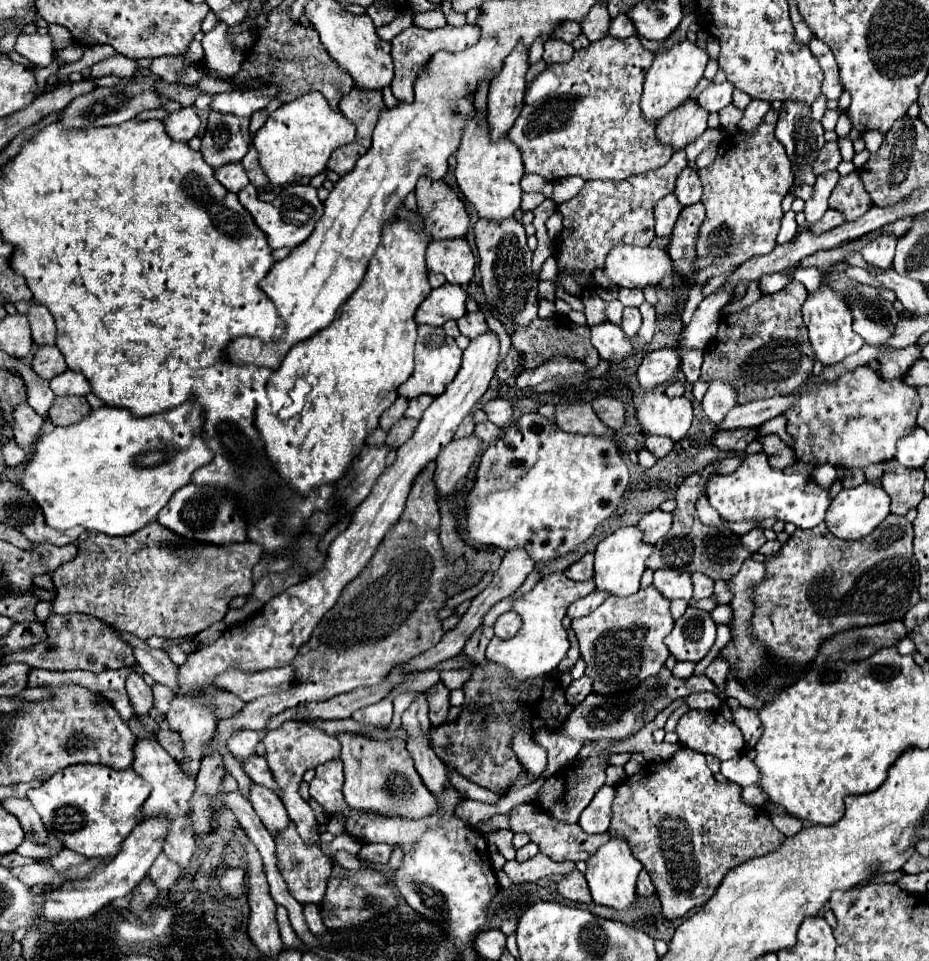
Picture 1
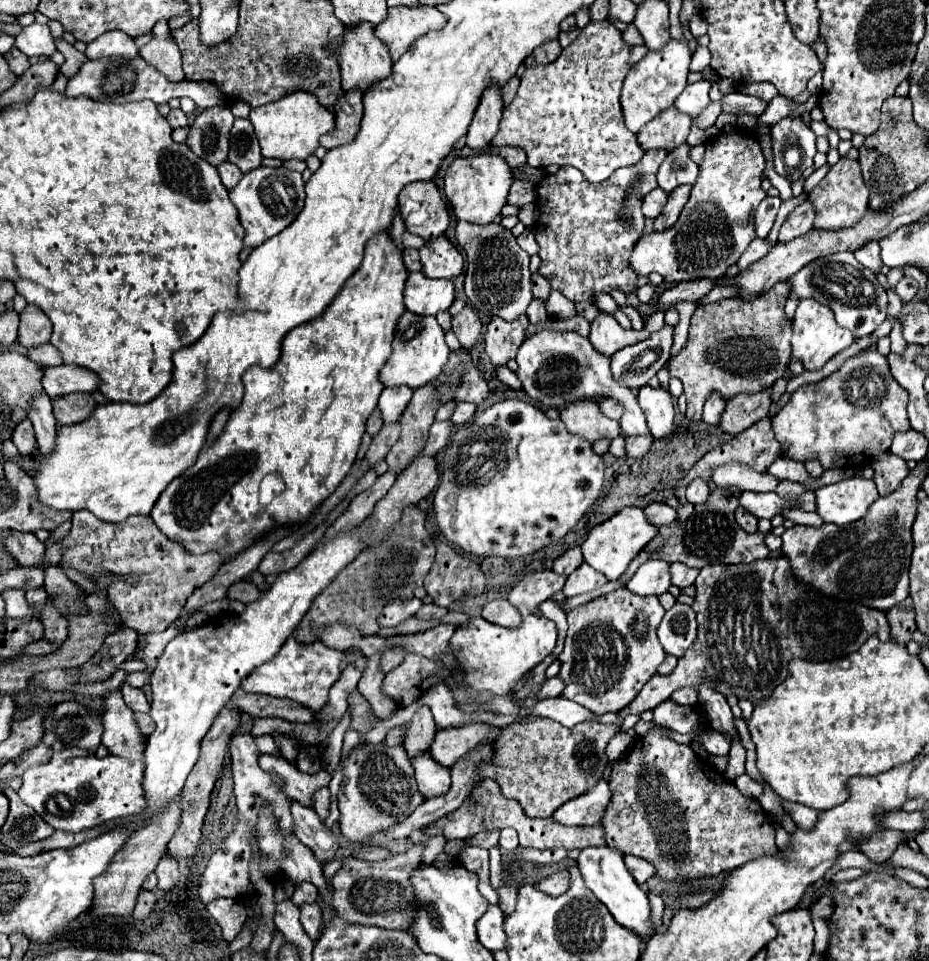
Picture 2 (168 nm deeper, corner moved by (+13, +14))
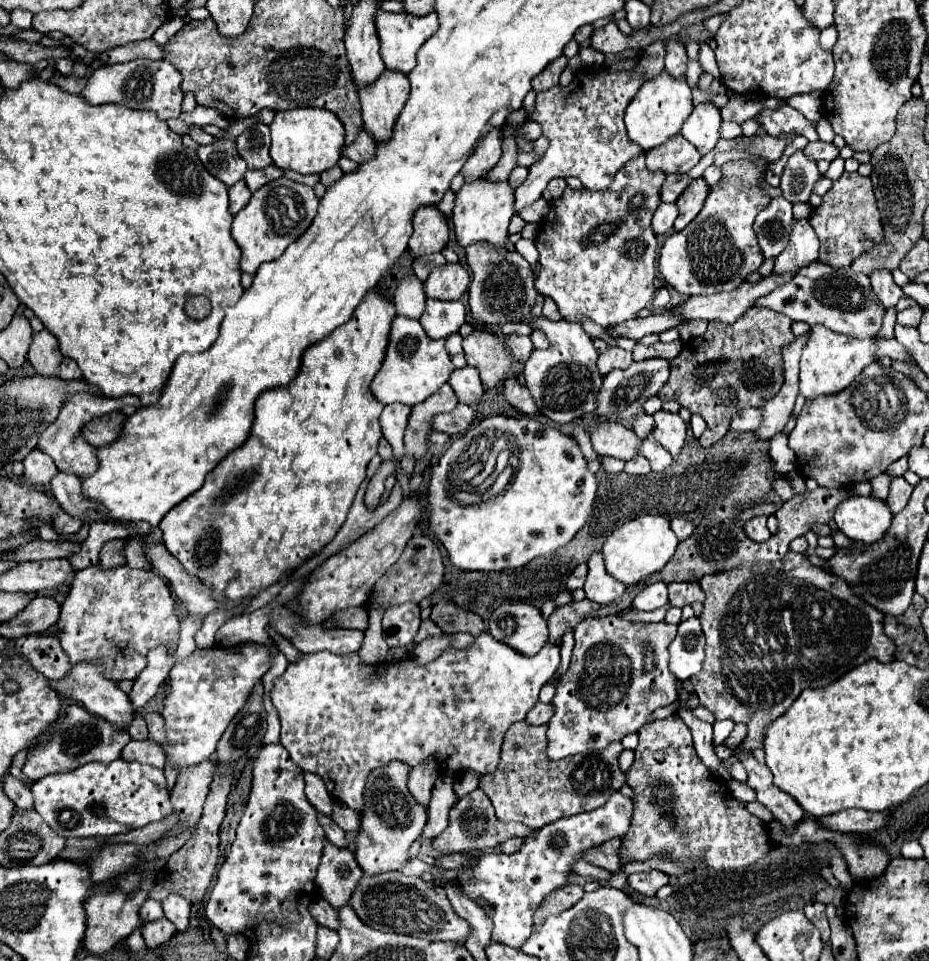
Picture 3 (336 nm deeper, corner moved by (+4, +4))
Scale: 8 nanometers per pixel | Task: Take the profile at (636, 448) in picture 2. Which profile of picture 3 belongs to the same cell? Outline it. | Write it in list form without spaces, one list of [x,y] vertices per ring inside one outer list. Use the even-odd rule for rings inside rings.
[[[641,455],[625,463],[625,473],[627,473],[627,475],[647,475],[649,471],[651,471],[651,467],[649,467],[647,459],[641,457]]]

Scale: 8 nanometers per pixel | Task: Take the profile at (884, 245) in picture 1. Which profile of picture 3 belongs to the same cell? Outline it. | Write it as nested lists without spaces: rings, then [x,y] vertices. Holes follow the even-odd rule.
[[[875,271],[871,275],[871,289],[875,291],[877,295],[877,303],[883,307],[883,309],[889,309],[889,307],[895,307],[897,301],[903,297],[903,291],[899,285],[895,285],[893,277],[889,271]]]

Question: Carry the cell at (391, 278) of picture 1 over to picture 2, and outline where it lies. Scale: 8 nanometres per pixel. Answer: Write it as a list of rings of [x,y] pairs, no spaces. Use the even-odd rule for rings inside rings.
[[[388,231],[376,233],[366,243],[362,265],[344,283],[330,307],[316,319],[286,333],[278,363],[268,369],[252,365],[242,375],[242,403],[232,411],[218,441],[204,447],[196,463],[170,481],[166,493],[158,497],[158,505],[150,513],[164,535],[182,543],[190,553],[220,551],[230,559],[274,525],[308,521],[314,509],[336,491],[356,459],[366,421],[384,389],[378,375],[390,359],[396,325],[406,311],[402,301],[406,281],[408,271],[402,261],[402,251]],[[268,473],[280,473],[286,489],[270,505],[262,507],[258,505],[258,487]]]

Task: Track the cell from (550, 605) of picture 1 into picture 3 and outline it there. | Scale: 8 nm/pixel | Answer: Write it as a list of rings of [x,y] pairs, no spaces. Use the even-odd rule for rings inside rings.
[[[481,633],[479,637],[475,637],[475,643],[469,649],[463,649],[461,651],[461,649],[449,647],[447,651],[443,651],[439,655],[439,659],[435,659],[431,663],[425,663],[425,665],[417,665],[411,657],[405,657],[405,659],[395,661],[395,663],[365,665],[359,659],[357,653],[351,653],[351,655],[335,655],[335,653],[329,653],[329,651],[319,651],[319,653],[313,653],[313,655],[303,655],[299,661],[289,663],[287,671],[281,677],[275,679],[275,687],[273,687],[273,705],[275,705],[275,709],[279,713],[279,721],[281,721],[281,745],[289,751],[291,759],[295,759],[295,763],[303,771],[315,773],[315,775],[319,775],[325,781],[325,787],[331,793],[331,797],[339,799],[341,803],[347,803],[347,807],[351,807],[353,811],[363,811],[365,809],[363,789],[365,789],[365,783],[367,783],[369,773],[373,769],[377,769],[377,767],[383,767],[383,765],[395,761],[395,759],[401,761],[401,763],[405,763],[405,765],[409,765],[409,769],[411,769],[411,767],[417,767],[419,763],[423,763],[425,759],[435,757],[437,763],[439,763],[441,773],[445,773],[445,775],[457,777],[463,771],[473,771],[473,773],[477,773],[477,777],[483,777],[483,775],[487,775],[487,773],[491,773],[491,771],[497,769],[505,731],[513,723],[525,719],[527,711],[537,703],[537,697],[539,697],[541,687],[547,681],[551,681],[551,677],[555,675],[555,671],[559,667],[559,661],[561,661],[561,657],[559,657],[559,647],[557,645],[547,643],[541,649],[541,653],[537,653],[535,657],[523,657],[517,651],[513,651],[511,647],[495,641],[489,633]]]

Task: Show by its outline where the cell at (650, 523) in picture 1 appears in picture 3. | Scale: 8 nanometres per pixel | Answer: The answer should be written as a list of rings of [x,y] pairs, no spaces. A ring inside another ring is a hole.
[[[673,519],[671,521],[671,529],[675,531],[679,541],[685,541],[695,531],[695,525],[691,521],[687,521],[687,519]]]

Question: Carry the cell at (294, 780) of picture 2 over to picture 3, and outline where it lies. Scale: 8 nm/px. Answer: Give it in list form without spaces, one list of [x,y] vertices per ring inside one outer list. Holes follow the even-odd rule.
[[[319,815],[319,823],[323,825],[325,835],[327,835],[327,839],[329,839],[333,845],[337,845],[337,847],[341,847],[341,849],[349,845],[347,839],[345,839],[345,831],[343,831],[331,817],[327,817],[327,815]]]

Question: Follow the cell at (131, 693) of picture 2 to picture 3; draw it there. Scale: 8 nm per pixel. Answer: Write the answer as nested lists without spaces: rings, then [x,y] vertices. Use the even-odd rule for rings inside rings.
[[[145,713],[143,715],[147,721],[147,729],[149,729],[149,739],[163,745],[165,743],[165,725],[163,725],[163,717],[159,713]]]

